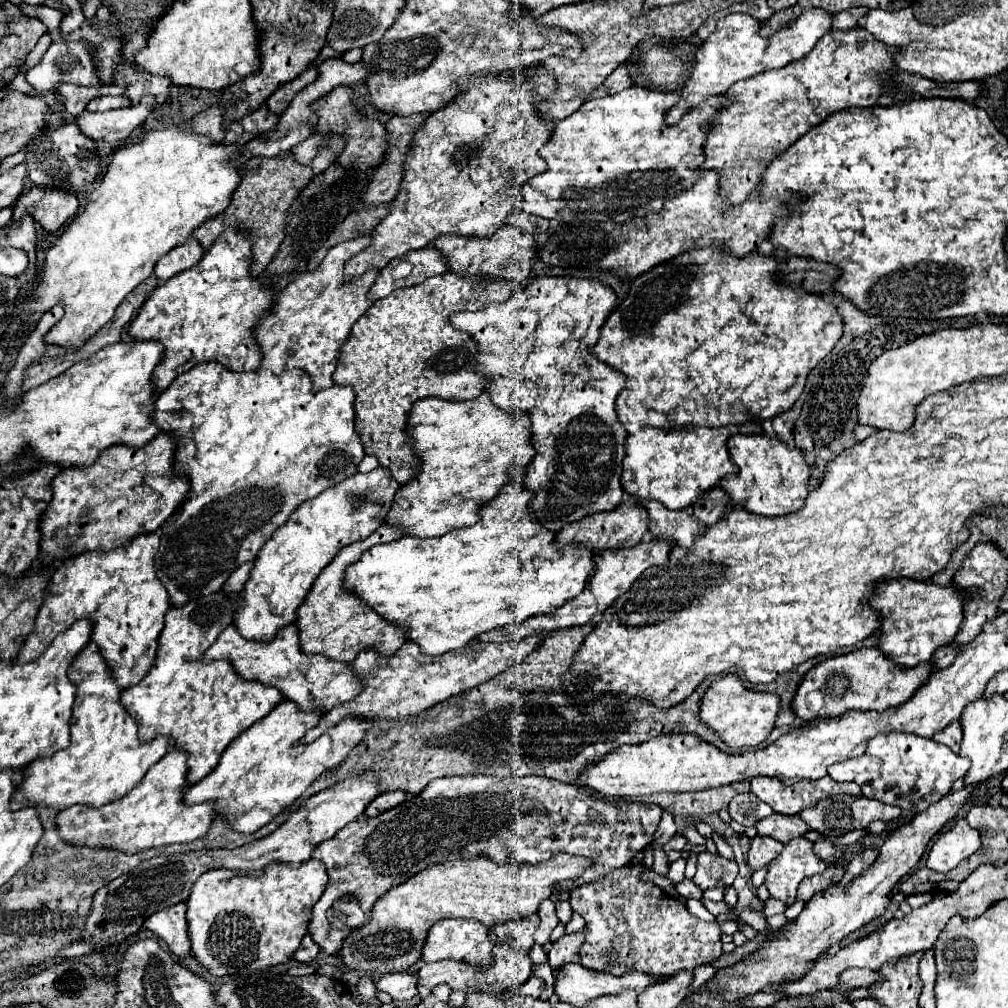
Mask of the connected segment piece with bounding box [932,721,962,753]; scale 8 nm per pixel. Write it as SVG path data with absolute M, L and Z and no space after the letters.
M958 721L958 723L952 723L946 731L940 731L940 733L934 735L932 739L938 741L938 743L942 743L942 745L948 745L952 751L958 753L960 741L962 741L962 723L960 723L960 721Z

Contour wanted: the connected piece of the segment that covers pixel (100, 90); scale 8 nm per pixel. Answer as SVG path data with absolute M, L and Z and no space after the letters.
M62 83L62 87L58 89L58 101L66 107L68 113L72 115L80 115L88 101L92 101L94 97L100 95L122 95L126 91L126 85L96 85L96 87L82 87L82 85L74 85L74 83Z

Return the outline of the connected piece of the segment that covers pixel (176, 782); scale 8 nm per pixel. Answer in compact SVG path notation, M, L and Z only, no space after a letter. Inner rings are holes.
M170 749L154 767L148 769L148 775L138 787L126 793L122 799L106 803L102 807L72 805L58 813L56 823L62 839L66 843L90 845L90 847L112 847L126 853L136 853L150 847L162 847L170 843L192 843L206 835L216 809L214 801L188 805L184 803L184 793L188 791L188 753Z

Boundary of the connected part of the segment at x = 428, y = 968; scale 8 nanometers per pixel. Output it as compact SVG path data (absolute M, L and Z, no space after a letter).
M498 943L496 951L494 951L494 959L488 967L474 967L472 963L460 963L456 959L442 959L436 963L422 963L422 967L418 969L416 975L418 975L418 995L420 997L428 997L438 983L448 983L452 989L460 989L464 993L506 991L506 989L522 985L532 975L532 959L528 953L514 951L510 943L504 943L504 945Z

